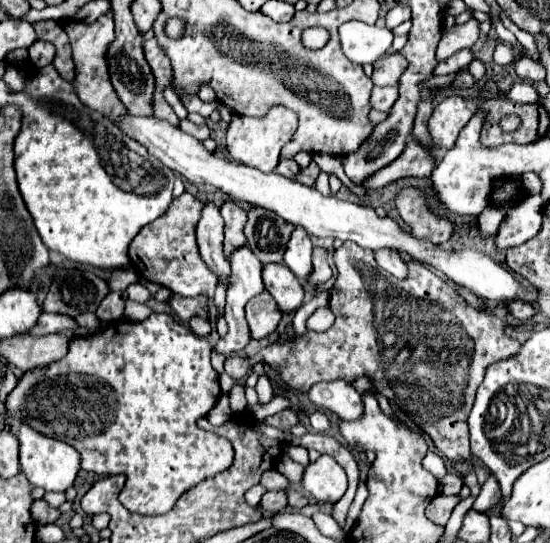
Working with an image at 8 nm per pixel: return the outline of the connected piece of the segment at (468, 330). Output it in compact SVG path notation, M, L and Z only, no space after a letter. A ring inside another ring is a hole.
M351 241L343 243L333 253L333 261L337 265L339 275L335 279L335 285L329 289L329 305L335 313L335 323L331 329L323 333L307 331L303 337L291 339L283 345L273 343L261 349L255 361L263 361L275 367L281 379L297 391L309 391L315 383L333 379L353 383L357 377L357 369L361 369L359 375L373 375L375 389L389 401L395 401L395 405L433 439L437 451L443 457L451 461L469 459L471 453L467 417L475 401L475 391L483 381L483 371L495 361L503 361L517 355L521 343L505 333L501 319L475 311L455 289L451 289L423 263L411 261L409 275L405 279L395 279L393 275L379 271L373 263L363 261L363 257L373 257L373 251L367 251ZM381 337L399 337L401 341L385 345Z

